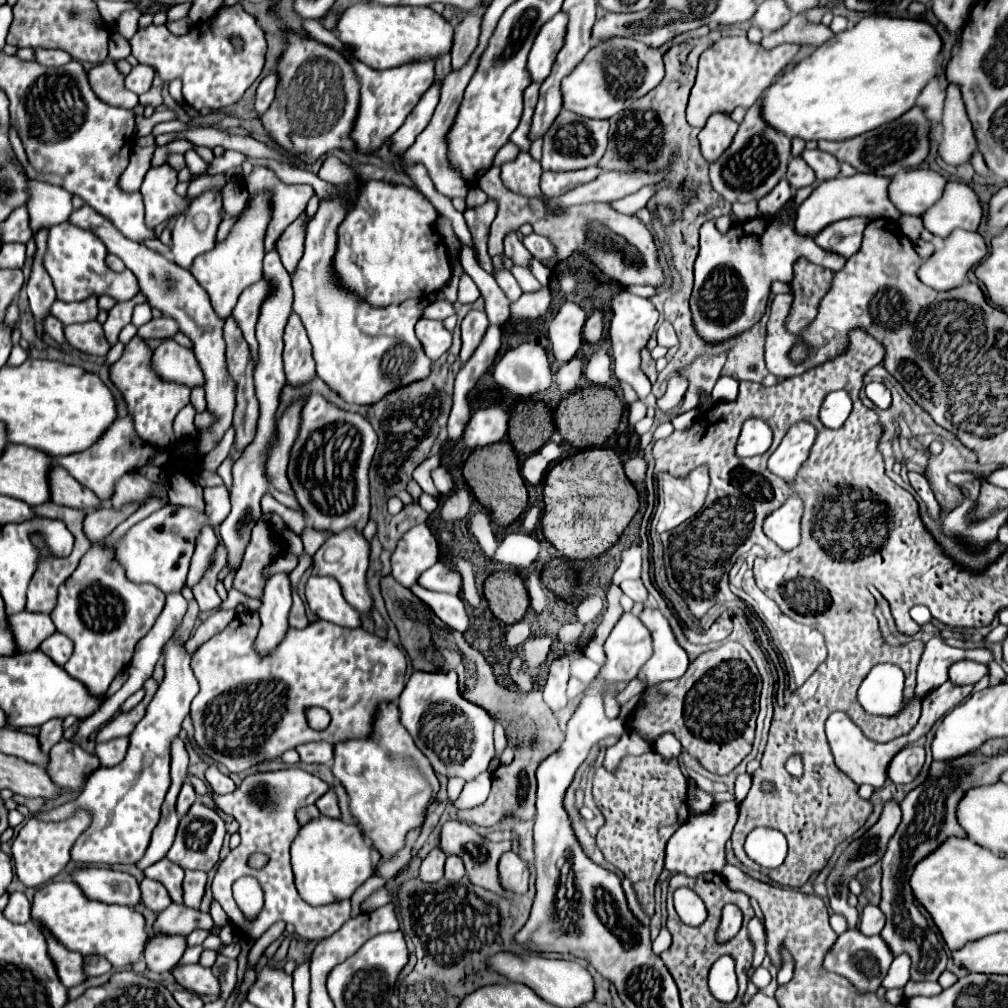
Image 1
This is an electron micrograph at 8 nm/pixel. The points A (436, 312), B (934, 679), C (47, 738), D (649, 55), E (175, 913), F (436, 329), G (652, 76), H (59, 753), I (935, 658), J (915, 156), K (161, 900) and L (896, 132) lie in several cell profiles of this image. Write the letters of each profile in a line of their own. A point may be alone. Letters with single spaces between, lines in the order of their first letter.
A
B I
C
D G
E
F
H
J L
K

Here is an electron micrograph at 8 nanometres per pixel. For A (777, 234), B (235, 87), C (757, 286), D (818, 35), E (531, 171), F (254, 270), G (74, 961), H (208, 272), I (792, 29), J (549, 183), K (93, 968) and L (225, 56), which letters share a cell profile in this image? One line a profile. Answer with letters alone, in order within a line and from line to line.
A C
B L
D I
E
F H
G
J
K

